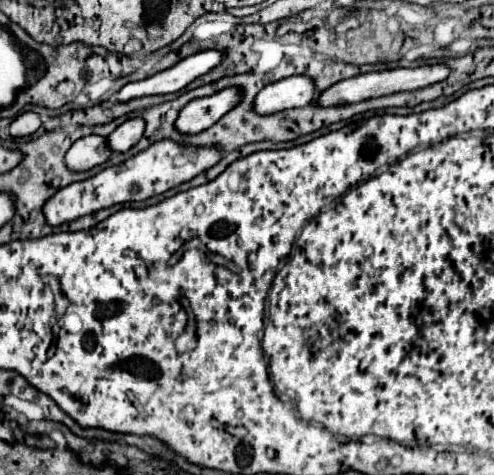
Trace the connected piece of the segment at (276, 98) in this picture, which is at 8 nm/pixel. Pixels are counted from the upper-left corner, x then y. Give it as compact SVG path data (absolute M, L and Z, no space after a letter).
M292 75L276 83L266 85L254 103L254 111L260 115L272 115L292 107L304 107L316 97L314 79L308 75Z

